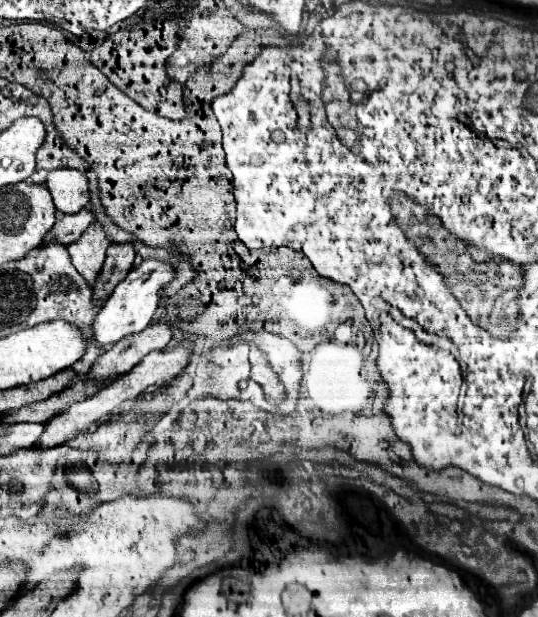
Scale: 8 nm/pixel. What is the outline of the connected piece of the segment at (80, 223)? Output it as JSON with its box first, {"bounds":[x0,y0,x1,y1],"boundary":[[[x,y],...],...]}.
{"bounds":[41,208,95,246],"boundary":[[[85,208],[81,212],[77,212],[77,216],[63,216],[63,220],[57,220],[55,226],[49,230],[49,234],[45,236],[41,246],[47,246],[51,240],[53,242],[57,240],[59,244],[71,244],[83,234],[83,230],[91,222],[95,222],[93,214],[89,210],[85,210]]]}

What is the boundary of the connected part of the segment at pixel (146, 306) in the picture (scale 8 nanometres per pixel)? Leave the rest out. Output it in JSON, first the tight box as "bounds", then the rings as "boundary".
{"bounds":[93,260,173,346],"boundary":[[[143,260],[139,262],[123,282],[119,282],[113,290],[113,294],[105,300],[103,308],[99,310],[99,314],[93,320],[93,342],[99,346],[109,346],[109,344],[117,344],[123,338],[137,334],[141,330],[145,330],[157,310],[157,302],[159,302],[159,288],[167,282],[171,282],[173,278],[173,266],[171,264],[163,264],[159,260]]]}

